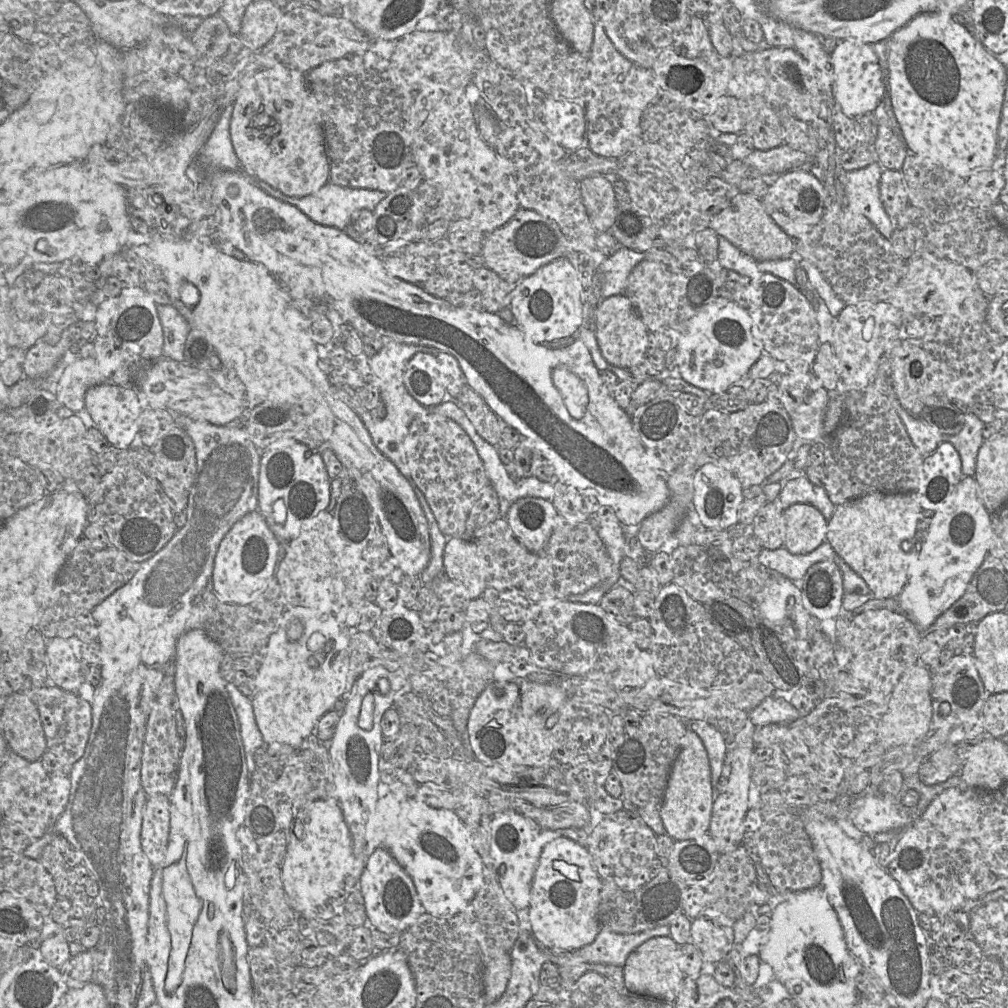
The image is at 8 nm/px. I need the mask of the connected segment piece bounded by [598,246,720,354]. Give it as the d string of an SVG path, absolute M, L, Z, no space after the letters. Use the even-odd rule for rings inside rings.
M622 246L614 254L606 256L598 267L603 277L601 296L603 299L624 294L646 325L646 330L656 337L657 347L666 354L670 349L677 347L681 333L685 333L685 330L682 330L682 323L675 323L677 316L696 311L686 301L686 286L718 287L709 273L717 273L717 268L720 267L716 264L707 264L701 259L701 261L681 263L682 265L678 263L678 269L668 272L664 265L644 260L646 254L647 251L640 252ZM688 267L696 267L697 273L691 272L691 277L687 277L684 268Z

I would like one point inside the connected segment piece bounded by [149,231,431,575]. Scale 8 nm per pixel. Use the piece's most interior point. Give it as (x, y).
(247, 314)

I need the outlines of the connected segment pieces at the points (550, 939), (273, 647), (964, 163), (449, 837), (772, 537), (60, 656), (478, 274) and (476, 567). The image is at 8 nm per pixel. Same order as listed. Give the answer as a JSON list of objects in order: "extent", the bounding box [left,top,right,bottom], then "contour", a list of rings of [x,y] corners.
[{"extent":[528,836,601,951],"contour":[[[563,836],[548,842],[535,869],[528,907],[530,933],[537,943],[551,951],[574,951],[593,942],[601,927],[598,920],[600,891],[601,879],[585,846]]]},{"extent":[251,613,356,748],"contour":[[[331,613],[322,616],[322,628],[326,639],[317,631],[304,637],[304,625],[294,614],[276,627],[267,637],[267,653],[259,665],[255,691],[251,696],[256,723],[265,745],[287,744],[299,748],[313,732],[319,719],[331,711],[345,691],[349,671],[349,654],[337,651],[336,640],[347,643],[347,634],[336,631],[336,627],[356,628],[336,623]]]},{"extent":[873,11,1007,178],"contour":[[[946,11],[922,13],[887,39],[873,45],[873,49],[888,83],[891,106],[909,152],[963,178],[994,165],[1007,72],[974,34]]]},{"extent":[366,784,482,917],"contour":[[[387,784],[378,786],[378,801],[366,826],[366,854],[384,848],[412,878],[425,912],[437,917],[462,913],[482,885],[482,860],[474,847],[474,835],[454,810],[436,809],[415,797],[391,793]]]},{"extent":[750,500,785,549],"contour":[[[778,500],[767,502],[756,514],[750,533],[766,549],[783,547],[785,539],[784,509]]]},{"extent":[46,637,84,693],"contour":[[[55,637],[46,648],[46,666],[49,682],[72,693],[79,693],[84,684],[81,669],[82,659],[78,659],[68,639]]]},{"extent":[473,267,514,313],"contour":[[[488,267],[474,269],[473,286],[482,295],[483,309],[497,313],[510,307],[514,284],[510,284]]]},{"extent":[443,537,486,599],"contour":[[[448,537],[444,549],[443,572],[465,586],[471,599],[481,597],[486,588],[485,560],[474,540]]]}]

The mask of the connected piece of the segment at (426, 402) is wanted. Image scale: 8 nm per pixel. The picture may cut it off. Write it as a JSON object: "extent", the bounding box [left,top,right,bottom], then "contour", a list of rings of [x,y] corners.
{"extent":[403,353,447,408],"contour":[[[415,353],[406,365],[403,382],[409,394],[427,408],[447,398],[445,372],[432,353]]]}

